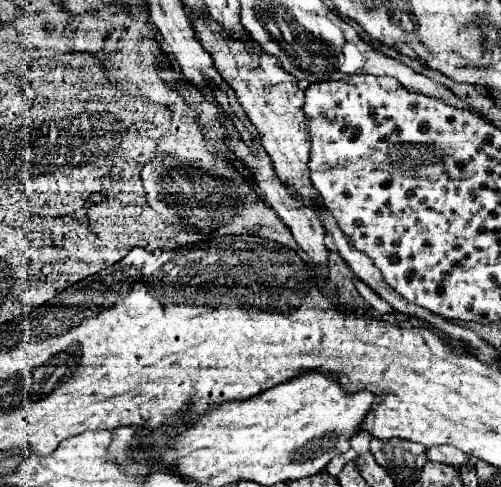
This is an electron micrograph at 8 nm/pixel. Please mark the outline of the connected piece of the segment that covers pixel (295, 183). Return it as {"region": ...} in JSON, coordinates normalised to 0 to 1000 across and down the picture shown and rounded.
{"region":[[[381,35],[381,51],[389,60],[393,80],[405,88],[405,101],[425,117],[429,142],[441,150],[441,158],[453,166],[453,175],[469,187],[477,216],[493,232],[497,248],[517,273],[521,298],[537,314],[545,343],[553,351],[553,363],[577,380],[585,409],[601,413],[609,425],[637,429],[641,405],[629,392],[621,368],[617,368],[617,306],[621,294],[613,290],[613,257],[609,257],[609,232],[605,232],[605,207],[609,191],[597,179],[597,166],[573,150],[549,117],[529,109],[521,97],[497,92],[501,84],[489,80],[465,80],[453,60],[445,60],[429,43],[389,43]]]}

